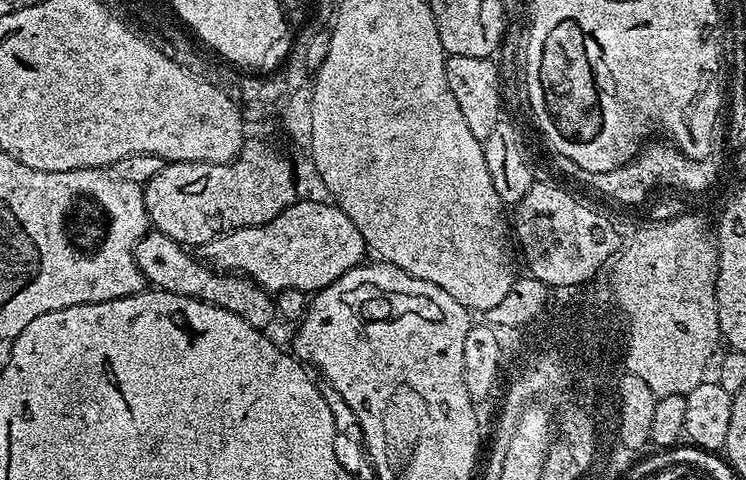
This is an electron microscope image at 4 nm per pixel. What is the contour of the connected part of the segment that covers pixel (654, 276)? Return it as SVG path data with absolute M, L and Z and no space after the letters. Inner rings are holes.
M676 216L664 220L663 222L649 223L649 228L644 228L641 232L636 232L632 236L632 241L623 245L620 256L610 268L610 279L612 278L612 296L616 299L616 304L620 307L620 312L624 315L624 320L628 323L628 349L622 352L622 364L627 375L642 378L650 390L659 398L662 396L687 396L694 386L704 383L708 368L708 363L717 355L716 347L722 344L720 334L720 323L718 322L718 310L716 309L716 246L713 237L704 229L704 224L696 216Z

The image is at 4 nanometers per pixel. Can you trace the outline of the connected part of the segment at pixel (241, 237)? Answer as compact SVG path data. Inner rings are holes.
M300 198L270 222L249 228L235 228L224 236L199 245L198 256L209 268L215 268L221 274L239 274L273 294L286 290L287 287L315 294L342 278L342 274L346 274L351 268L365 263L366 249L362 234L358 234L358 226L354 226L354 222L346 218L337 204L323 204L320 200Z

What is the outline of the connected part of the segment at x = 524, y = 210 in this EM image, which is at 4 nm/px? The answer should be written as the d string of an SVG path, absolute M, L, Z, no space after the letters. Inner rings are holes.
M535 181L515 205L514 212L514 236L522 246L527 271L549 288L591 281L596 276L594 268L598 262L614 248L622 248L622 236L614 236L614 230L602 218L596 218L556 188L546 188L539 181Z

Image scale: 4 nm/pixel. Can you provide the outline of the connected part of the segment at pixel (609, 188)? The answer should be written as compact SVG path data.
M657 138L651 139L641 145L635 157L628 160L622 167L615 167L612 171L592 172L582 170L577 163L570 162L569 159L561 157L559 163L564 169L572 174L578 174L586 180L590 180L592 184L596 184L598 188L606 190L608 194L616 196L618 202L628 208L628 206L636 206L647 200L648 196L656 188L668 188L670 190L684 190L692 194L702 192L708 189L716 178L716 158L701 157L694 158L688 165L680 168L680 154L676 150L672 150L671 146Z

